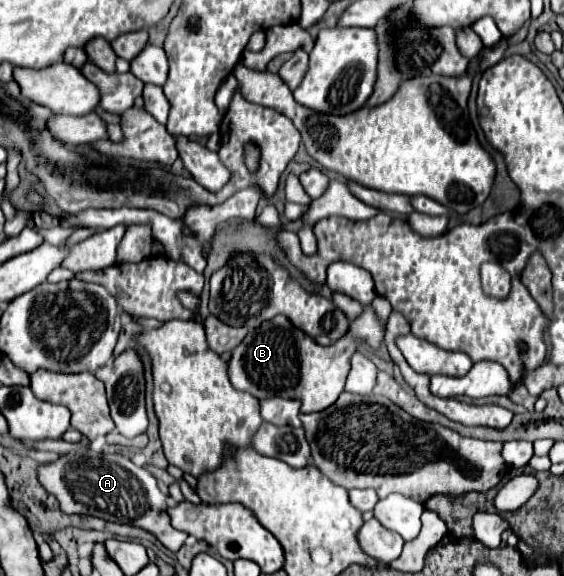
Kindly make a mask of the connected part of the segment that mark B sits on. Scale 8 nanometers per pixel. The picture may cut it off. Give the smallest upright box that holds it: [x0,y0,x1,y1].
[230,307,384,413]

